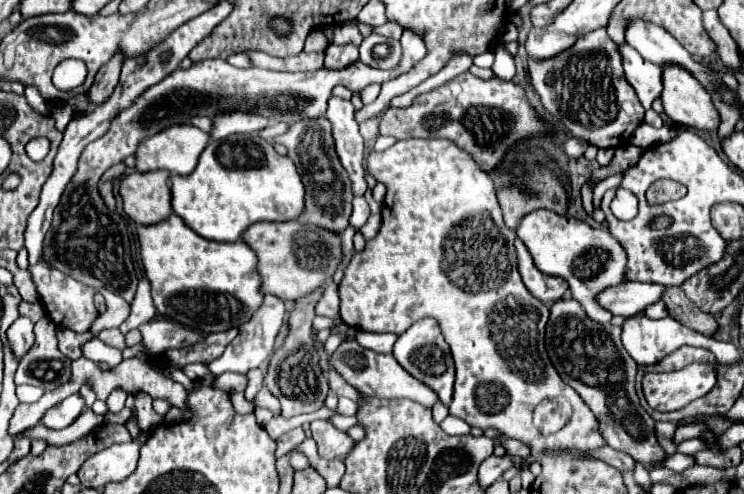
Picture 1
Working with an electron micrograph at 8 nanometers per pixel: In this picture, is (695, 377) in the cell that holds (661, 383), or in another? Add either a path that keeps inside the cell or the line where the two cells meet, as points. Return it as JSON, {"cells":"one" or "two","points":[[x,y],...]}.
{"cells":"one","points":[[678,382]]}

